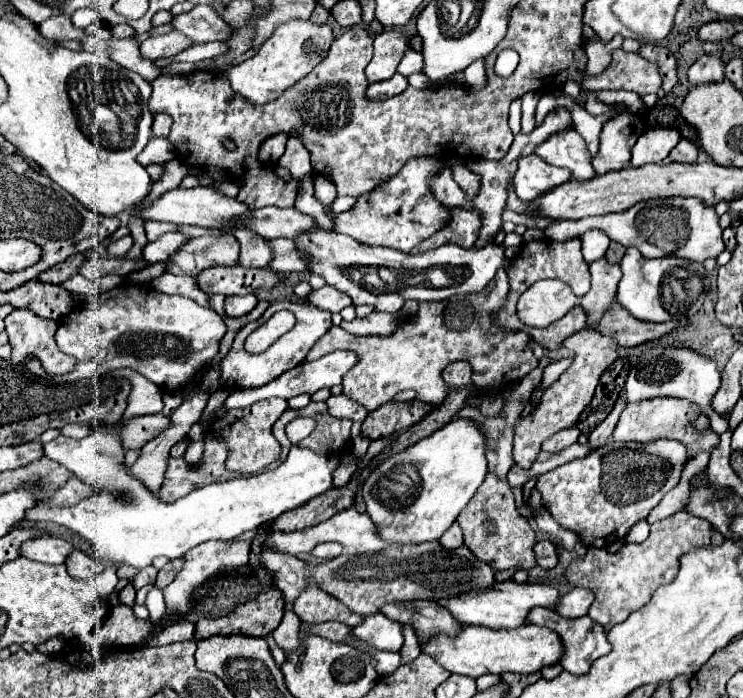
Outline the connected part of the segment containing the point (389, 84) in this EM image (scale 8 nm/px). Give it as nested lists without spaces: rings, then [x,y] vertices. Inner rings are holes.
[[[396,74],[390,80],[382,80],[382,82],[370,84],[366,96],[370,100],[384,100],[384,98],[390,98],[390,96],[396,96],[396,94],[404,92],[406,88],[408,88],[408,80],[402,74]]]

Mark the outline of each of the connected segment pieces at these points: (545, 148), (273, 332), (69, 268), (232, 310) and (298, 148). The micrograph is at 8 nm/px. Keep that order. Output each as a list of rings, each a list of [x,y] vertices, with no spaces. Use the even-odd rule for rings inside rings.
[[[574,128],[550,136],[542,146],[536,148],[536,154],[552,166],[570,170],[574,174],[572,178],[576,180],[590,180],[598,176],[592,168],[592,156],[586,148],[586,142]]]
[[[290,311],[276,312],[246,338],[245,349],[251,354],[264,352],[280,336],[291,330],[295,322],[295,316]]]
[[[74,254],[70,256],[66,262],[42,272],[38,276],[38,280],[42,282],[50,282],[50,284],[62,284],[66,282],[68,278],[72,278],[74,274],[78,274],[78,268],[82,268],[82,264],[88,260],[88,254]]]
[[[246,294],[246,296],[228,296],[228,298],[224,300],[224,312],[226,312],[226,316],[240,318],[240,316],[246,316],[256,304],[258,304],[256,294]]]
[[[290,136],[288,144],[286,144],[286,152],[284,152],[284,156],[280,158],[278,164],[280,164],[282,168],[290,170],[290,174],[292,174],[296,180],[302,180],[306,174],[312,172],[310,154],[308,154],[308,150],[304,148],[302,140],[296,138],[296,136]]]

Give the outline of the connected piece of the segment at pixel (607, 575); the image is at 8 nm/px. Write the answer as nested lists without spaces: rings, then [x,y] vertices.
[[[680,510],[660,522],[654,522],[650,526],[650,536],[642,544],[624,544],[618,554],[608,554],[604,548],[588,548],[584,558],[576,558],[568,566],[566,578],[572,586],[590,588],[596,594],[588,616],[610,630],[614,624],[624,622],[632,612],[646,606],[654,590],[676,576],[680,568],[680,556],[696,546],[708,546],[710,536],[712,524],[708,520]]]

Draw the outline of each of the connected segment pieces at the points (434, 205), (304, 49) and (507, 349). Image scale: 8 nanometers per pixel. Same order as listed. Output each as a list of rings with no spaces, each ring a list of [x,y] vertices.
[[[434,156],[411,158],[398,176],[380,184],[370,194],[360,196],[352,210],[338,214],[334,232],[346,234],[366,246],[388,246],[400,252],[412,252],[422,240],[430,238],[450,222],[452,208],[438,202],[430,188],[430,180],[442,168],[442,162]]]
[[[288,20],[272,32],[272,36],[260,46],[256,56],[238,66],[230,66],[228,70],[224,70],[224,74],[230,80],[234,92],[242,94],[252,104],[266,104],[276,100],[286,88],[304,78],[326,56],[332,40],[334,36],[328,22],[316,24],[312,20]]]
[[[500,268],[492,284],[478,294],[454,296],[440,302],[420,302],[418,314],[404,324],[392,336],[354,336],[340,326],[332,326],[322,340],[314,344],[304,362],[318,360],[320,356],[334,350],[354,350],[360,362],[342,379],[346,396],[358,400],[368,412],[392,400],[402,390],[414,390],[416,400],[438,406],[448,394],[448,386],[442,380],[442,370],[456,360],[466,360],[472,366],[472,382],[482,390],[498,392],[500,384],[524,378],[538,360],[532,358],[530,336],[524,332],[504,334],[502,328],[492,323],[492,312],[496,312],[508,294],[508,276]]]

